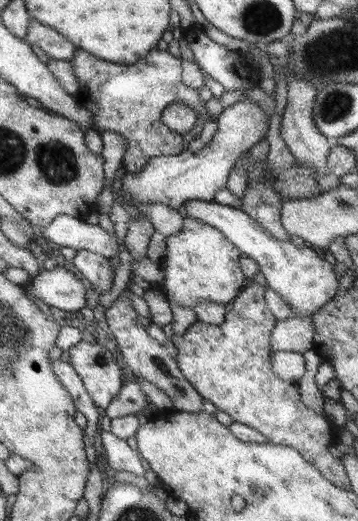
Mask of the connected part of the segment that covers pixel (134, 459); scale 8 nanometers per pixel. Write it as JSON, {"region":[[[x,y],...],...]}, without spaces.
{"region":[[[100,430],[107,462],[115,472],[126,470],[137,476],[145,476],[146,470],[138,454],[129,447],[127,441],[117,438],[113,433]]]}

